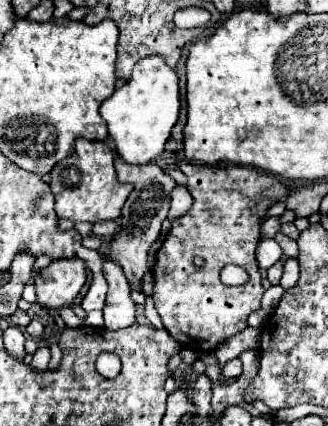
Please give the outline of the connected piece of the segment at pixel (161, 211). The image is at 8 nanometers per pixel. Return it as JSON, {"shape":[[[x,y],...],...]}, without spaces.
{"shape":[[[116,163],[116,173],[120,183],[132,183],[134,191],[126,199],[126,205],[122,209],[122,231],[110,241],[108,257],[120,263],[124,269],[128,281],[132,287],[138,289],[138,281],[148,271],[148,247],[158,239],[160,227],[164,219],[168,217],[170,209],[170,193],[176,187],[174,179],[166,175],[162,169],[158,169],[154,163],[148,163],[146,167],[126,167],[126,163]]]}

